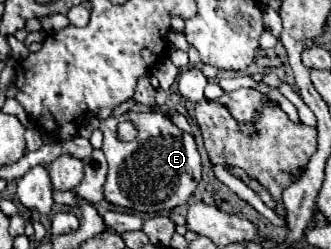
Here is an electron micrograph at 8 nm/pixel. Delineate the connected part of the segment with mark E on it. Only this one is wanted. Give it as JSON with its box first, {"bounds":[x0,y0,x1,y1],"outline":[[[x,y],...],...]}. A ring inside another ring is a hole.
{"bounds":[100,111,202,213],"outline":[[[128,111],[120,117],[108,117],[100,121],[100,131],[104,133],[102,151],[108,161],[108,177],[104,183],[108,203],[142,213],[156,213],[184,205],[196,191],[202,173],[196,141],[160,111]],[[118,121],[132,121],[138,127],[138,137],[130,143],[118,141]]]}

